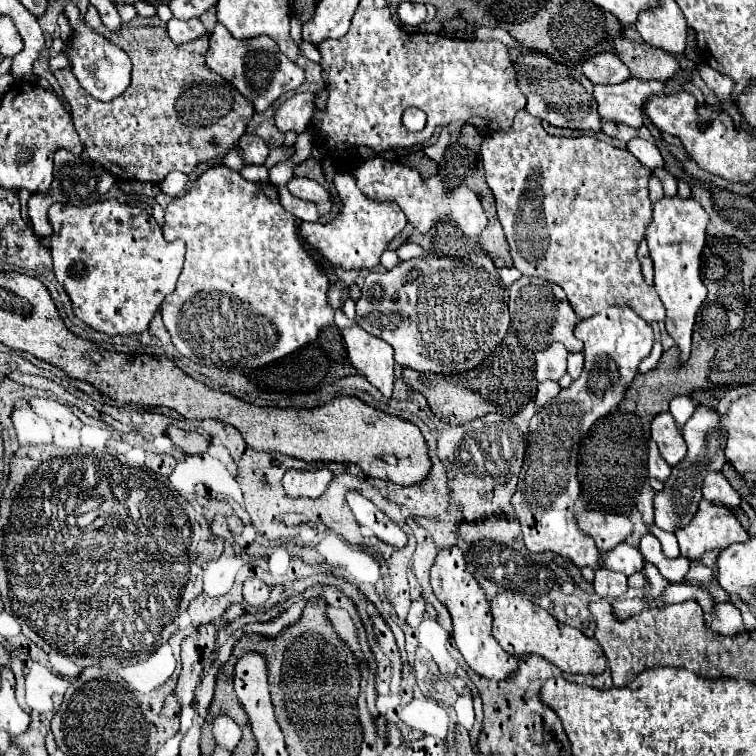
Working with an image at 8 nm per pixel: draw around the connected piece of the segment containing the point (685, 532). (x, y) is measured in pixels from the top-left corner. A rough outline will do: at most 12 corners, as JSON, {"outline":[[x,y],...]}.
{"outline":[[702,501],[680,553],[698,559],[712,549],[748,541],[740,521],[722,505]]}

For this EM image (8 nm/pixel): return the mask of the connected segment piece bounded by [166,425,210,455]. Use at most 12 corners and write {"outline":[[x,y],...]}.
{"outline":[[166,429],[170,441],[186,455],[204,453],[208,439],[200,433]]}

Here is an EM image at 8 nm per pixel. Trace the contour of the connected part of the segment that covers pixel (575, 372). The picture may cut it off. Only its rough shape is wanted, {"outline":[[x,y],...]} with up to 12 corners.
{"outline":[[568,355],[568,375],[572,379],[580,377],[584,355]]}

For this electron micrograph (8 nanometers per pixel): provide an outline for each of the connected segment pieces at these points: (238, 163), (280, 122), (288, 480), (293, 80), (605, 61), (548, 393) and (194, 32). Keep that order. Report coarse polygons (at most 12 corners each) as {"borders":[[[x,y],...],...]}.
{"borders":[[[238,151],[224,155],[220,165],[240,171],[244,167]],[[298,93],[276,109],[282,133],[300,135],[314,113],[314,93]],[[330,469],[296,471],[282,477],[288,497],[320,497]],[[216,23],[206,65],[262,113],[304,83],[266,35]],[[614,53],[590,57],[584,75],[594,85],[624,83],[628,67]],[[556,381],[538,383],[534,403],[542,407],[560,393]],[[198,19],[166,23],[176,45],[190,43],[206,33]]]}

